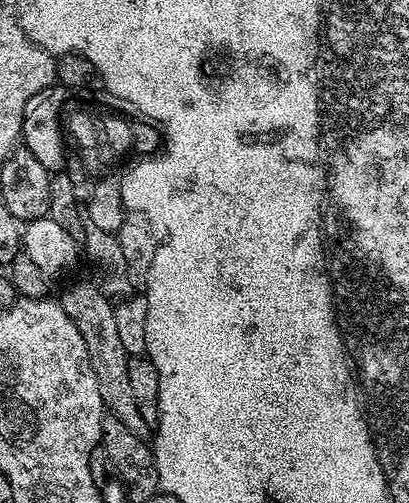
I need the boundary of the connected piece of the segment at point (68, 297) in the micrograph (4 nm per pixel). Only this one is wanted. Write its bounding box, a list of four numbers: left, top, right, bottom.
[60,281,152,439]

